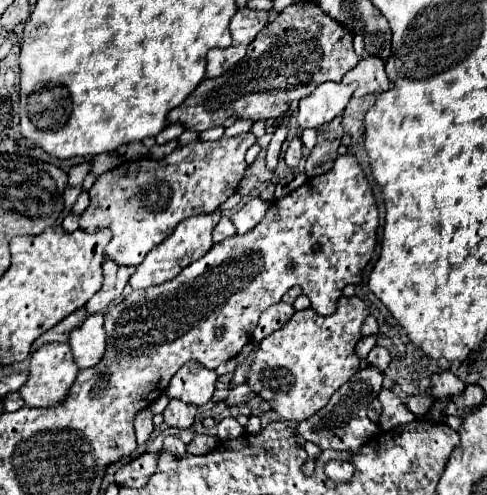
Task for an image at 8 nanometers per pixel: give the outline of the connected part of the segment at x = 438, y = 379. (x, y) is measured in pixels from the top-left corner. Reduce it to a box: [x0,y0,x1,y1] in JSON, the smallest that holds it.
[432,371,466,399]

